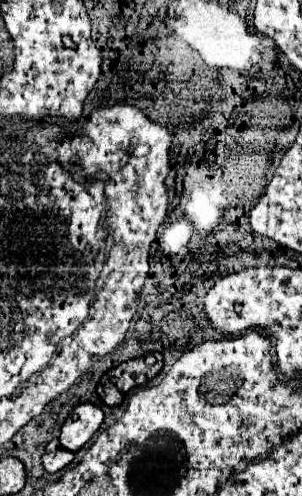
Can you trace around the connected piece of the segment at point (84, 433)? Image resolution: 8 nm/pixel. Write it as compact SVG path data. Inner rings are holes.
M78 403L72 415L64 421L58 439L68 451L78 451L82 445L90 441L90 437L98 431L102 421L104 413L100 407L92 403Z

